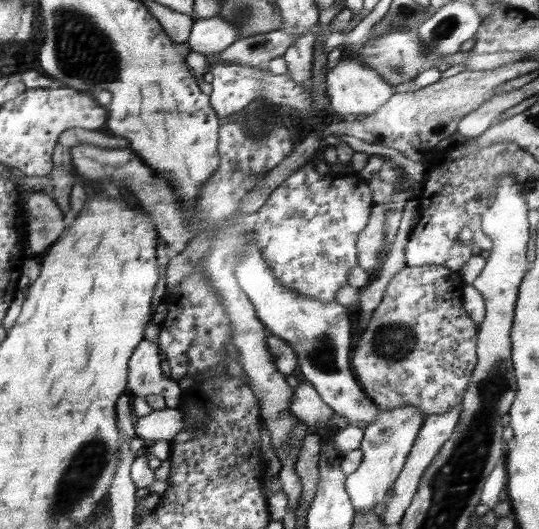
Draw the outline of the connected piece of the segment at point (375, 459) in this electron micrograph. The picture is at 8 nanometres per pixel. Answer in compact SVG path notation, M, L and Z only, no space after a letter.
M408 404L391 410L380 408L377 422L365 426L364 442L358 448L363 453L363 462L345 478L345 490L355 511L373 510L377 502L383 500L385 492L395 486L426 418L420 408Z

